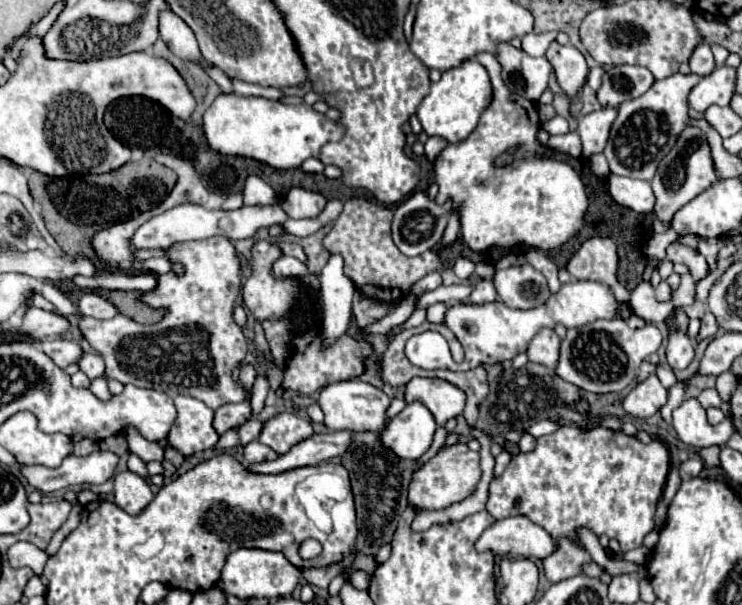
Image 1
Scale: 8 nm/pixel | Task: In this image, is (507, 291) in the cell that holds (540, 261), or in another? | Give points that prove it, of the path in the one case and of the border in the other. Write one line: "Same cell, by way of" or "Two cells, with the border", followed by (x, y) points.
Two cells, with the border (526, 263), (529, 263), (545, 276), (552, 293)

